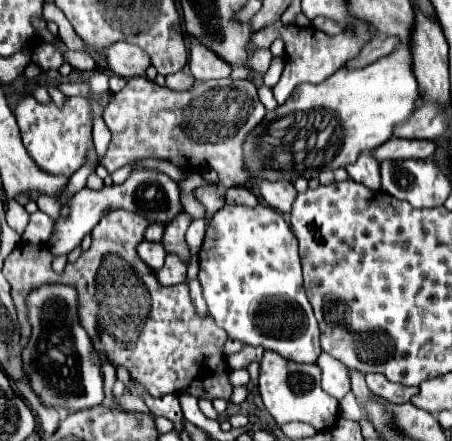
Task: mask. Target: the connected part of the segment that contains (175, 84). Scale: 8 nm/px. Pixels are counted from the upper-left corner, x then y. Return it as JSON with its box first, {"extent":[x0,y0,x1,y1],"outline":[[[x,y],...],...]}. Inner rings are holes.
{"extent":[165,72,193,90],"outline":[[[177,72],[177,74],[167,76],[165,84],[171,90],[189,90],[193,86],[193,76],[187,74],[187,72]]]}

